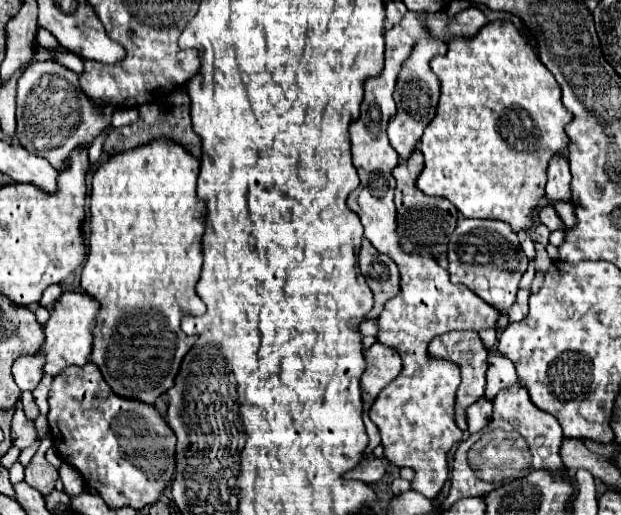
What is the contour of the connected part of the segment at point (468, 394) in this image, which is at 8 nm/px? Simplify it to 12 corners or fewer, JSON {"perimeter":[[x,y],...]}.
{"perimeter":[[446,332],[430,358],[460,366],[454,418],[466,432],[466,408],[484,396],[488,352],[476,332]]}

